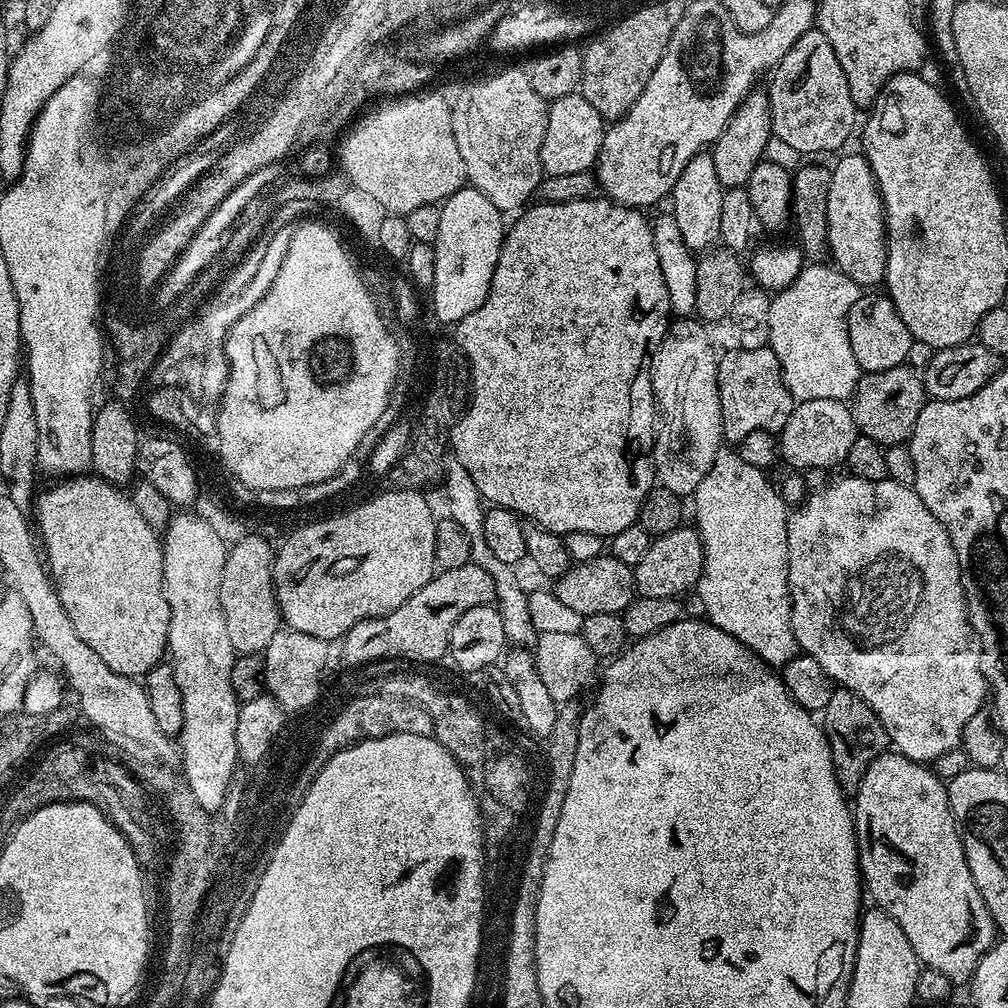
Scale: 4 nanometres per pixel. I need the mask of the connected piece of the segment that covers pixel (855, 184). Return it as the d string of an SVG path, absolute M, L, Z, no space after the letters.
M862 154L856 156L844 156L832 168L832 181L830 182L830 202L826 202L826 222L828 223L828 245L832 251L831 263L840 271L850 277L855 284L867 286L867 284L880 284L884 279L886 270L886 258L888 257L888 242L886 239L886 225L884 223L884 199L880 197L880 189L876 187L876 179L872 177L872 168L868 165L868 159Z

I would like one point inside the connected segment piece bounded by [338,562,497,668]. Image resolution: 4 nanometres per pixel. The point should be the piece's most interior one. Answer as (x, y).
(420, 629)

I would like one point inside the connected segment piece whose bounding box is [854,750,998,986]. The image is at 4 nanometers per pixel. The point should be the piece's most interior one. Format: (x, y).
(912, 861)

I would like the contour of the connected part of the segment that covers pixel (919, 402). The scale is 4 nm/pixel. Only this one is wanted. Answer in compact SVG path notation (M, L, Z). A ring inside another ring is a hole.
M907 363L890 370L863 373L856 384L856 391L850 397L852 417L856 419L859 435L868 436L882 446L908 441L925 403L926 393L921 373L908 367Z

